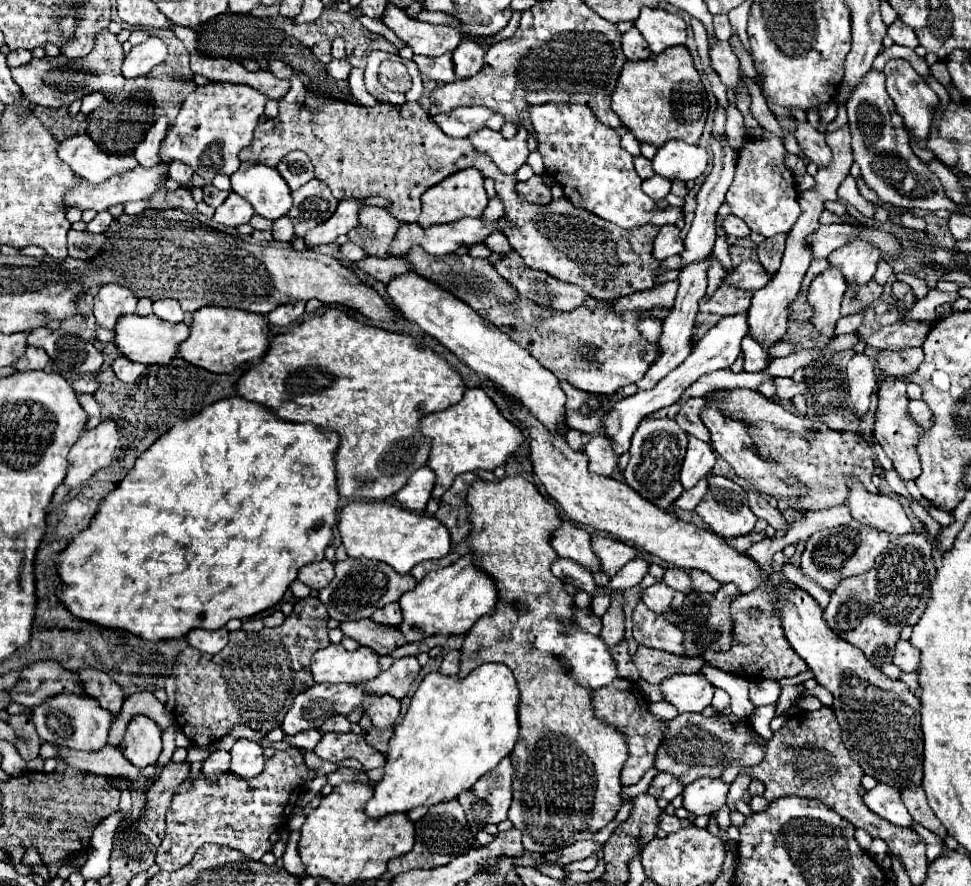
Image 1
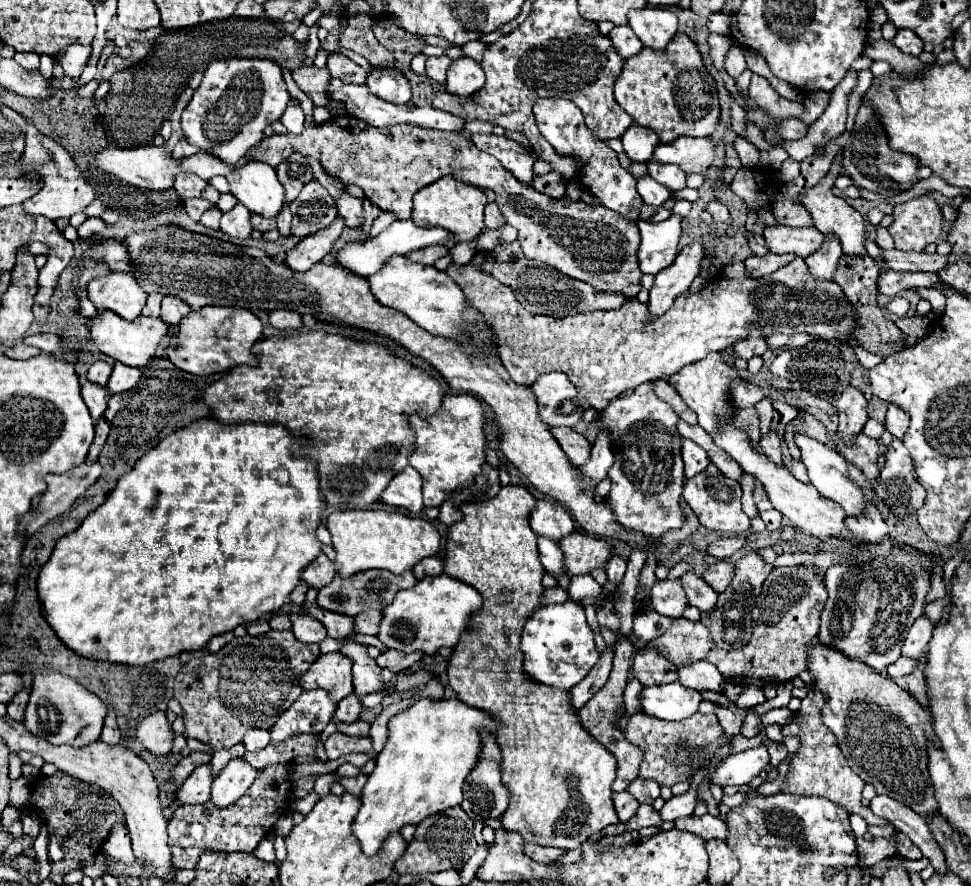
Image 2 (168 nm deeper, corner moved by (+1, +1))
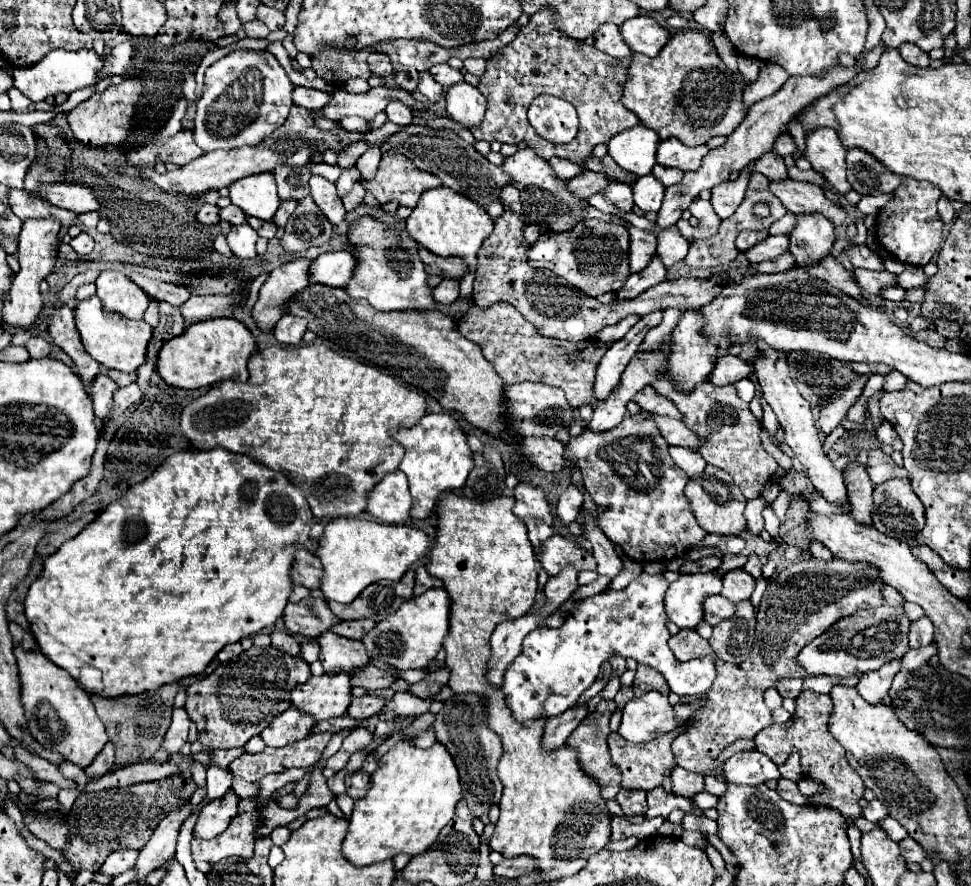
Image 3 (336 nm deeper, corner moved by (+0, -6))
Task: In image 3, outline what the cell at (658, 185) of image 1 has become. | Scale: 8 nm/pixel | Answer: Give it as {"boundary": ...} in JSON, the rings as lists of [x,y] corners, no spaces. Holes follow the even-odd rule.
{"boundary":[[[651,174],[649,176],[641,176],[641,178],[637,178],[631,184],[631,188],[633,188],[635,204],[643,212],[659,212],[661,200],[663,200],[663,192],[665,192],[665,186],[659,180],[655,180]]]}

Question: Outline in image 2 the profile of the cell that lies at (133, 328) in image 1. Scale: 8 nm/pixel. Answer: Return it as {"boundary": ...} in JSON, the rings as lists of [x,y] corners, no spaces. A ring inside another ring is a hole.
{"boundary":[[[100,309],[92,317],[92,325],[90,325],[90,337],[96,343],[98,351],[128,367],[144,367],[154,357],[158,343],[166,335],[168,335],[168,325],[162,319],[152,319],[152,317],[140,315],[134,321],[126,321],[122,317],[116,317],[116,313],[112,313],[108,309]]]}

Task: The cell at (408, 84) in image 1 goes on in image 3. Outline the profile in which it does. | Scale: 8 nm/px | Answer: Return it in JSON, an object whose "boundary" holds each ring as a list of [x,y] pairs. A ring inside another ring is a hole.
{"boundary":[[[389,100],[385,114],[387,114],[389,122],[395,122],[395,124],[409,124],[413,118],[413,112],[409,108],[405,108],[405,104],[401,104],[399,100]]]}

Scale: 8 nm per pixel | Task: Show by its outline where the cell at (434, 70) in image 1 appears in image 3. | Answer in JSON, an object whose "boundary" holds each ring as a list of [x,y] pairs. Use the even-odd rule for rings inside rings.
{"boundary":[[[435,64],[435,66],[429,70],[429,74],[431,74],[433,80],[439,82],[443,88],[449,88],[449,86],[453,86],[453,84],[457,84],[457,82],[463,80],[463,74],[461,74],[459,70],[453,70],[453,68],[447,66],[447,64]]]}

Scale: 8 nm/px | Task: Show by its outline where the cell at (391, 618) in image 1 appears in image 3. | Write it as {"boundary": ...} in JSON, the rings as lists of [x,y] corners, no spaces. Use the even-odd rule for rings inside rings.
{"boundary":[[[361,618],[361,620],[347,620],[347,622],[339,622],[335,628],[331,628],[331,632],[345,636],[345,638],[353,638],[353,640],[361,640],[361,636],[365,636],[365,632],[369,632],[375,626],[373,620]]]}

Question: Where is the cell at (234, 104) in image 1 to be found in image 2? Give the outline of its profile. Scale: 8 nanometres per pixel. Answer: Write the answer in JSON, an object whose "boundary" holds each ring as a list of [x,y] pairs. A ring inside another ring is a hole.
{"boundary":[[[218,59],[208,65],[200,87],[182,113],[182,131],[198,149],[216,153],[236,165],[248,149],[262,141],[266,125],[278,121],[290,101],[282,69],[270,59]]]}

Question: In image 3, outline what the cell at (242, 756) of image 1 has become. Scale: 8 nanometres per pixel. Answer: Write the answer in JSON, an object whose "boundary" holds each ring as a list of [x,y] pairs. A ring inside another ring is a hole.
{"boundary":[[[233,788],[227,790],[225,796],[209,800],[201,808],[193,834],[199,838],[215,838],[217,834],[221,834],[231,824],[231,820],[237,816],[239,800],[241,798],[237,796],[237,792]]]}

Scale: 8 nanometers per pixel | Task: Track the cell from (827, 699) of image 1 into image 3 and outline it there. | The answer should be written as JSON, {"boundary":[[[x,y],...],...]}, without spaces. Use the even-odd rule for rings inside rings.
{"boundary":[[[679,768],[673,772],[671,776],[671,782],[673,782],[673,792],[677,796],[685,796],[685,798],[693,798],[695,794],[703,792],[705,790],[705,776],[703,774],[697,774],[697,772],[689,772],[685,768]]]}

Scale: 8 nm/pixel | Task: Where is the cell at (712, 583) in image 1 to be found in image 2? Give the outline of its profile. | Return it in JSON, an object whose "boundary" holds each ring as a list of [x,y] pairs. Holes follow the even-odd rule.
{"boundary":[[[718,561],[716,565],[710,565],[702,577],[712,589],[716,589],[716,593],[722,593],[734,577],[734,567],[732,561]]]}

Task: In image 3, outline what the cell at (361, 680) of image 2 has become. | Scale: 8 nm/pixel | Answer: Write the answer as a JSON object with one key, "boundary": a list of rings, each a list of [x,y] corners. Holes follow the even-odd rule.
{"boundary":[[[325,632],[323,636],[317,638],[317,642],[321,646],[319,660],[323,662],[325,670],[341,668],[349,674],[355,674],[363,666],[369,664],[369,656],[367,656],[361,640],[349,640],[349,638],[341,638],[333,632]]]}

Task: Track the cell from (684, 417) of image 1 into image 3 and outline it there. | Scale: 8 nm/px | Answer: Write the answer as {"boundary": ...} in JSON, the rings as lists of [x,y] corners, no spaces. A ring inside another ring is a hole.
{"boundary":[[[645,386],[643,390],[639,390],[639,392],[633,396],[633,400],[635,400],[635,402],[641,406],[641,410],[645,410],[645,412],[665,414],[665,416],[683,420],[683,416],[681,416],[681,412],[677,410],[677,406],[675,406],[669,398],[657,394],[657,390],[655,390],[653,386]]]}

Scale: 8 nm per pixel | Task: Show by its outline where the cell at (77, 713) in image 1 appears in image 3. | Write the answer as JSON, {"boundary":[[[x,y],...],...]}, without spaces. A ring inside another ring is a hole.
{"boundary":[[[15,646],[15,658],[21,676],[21,702],[31,736],[47,750],[61,752],[69,762],[87,768],[107,742],[105,726],[101,724],[89,694],[41,652],[25,652]]]}

